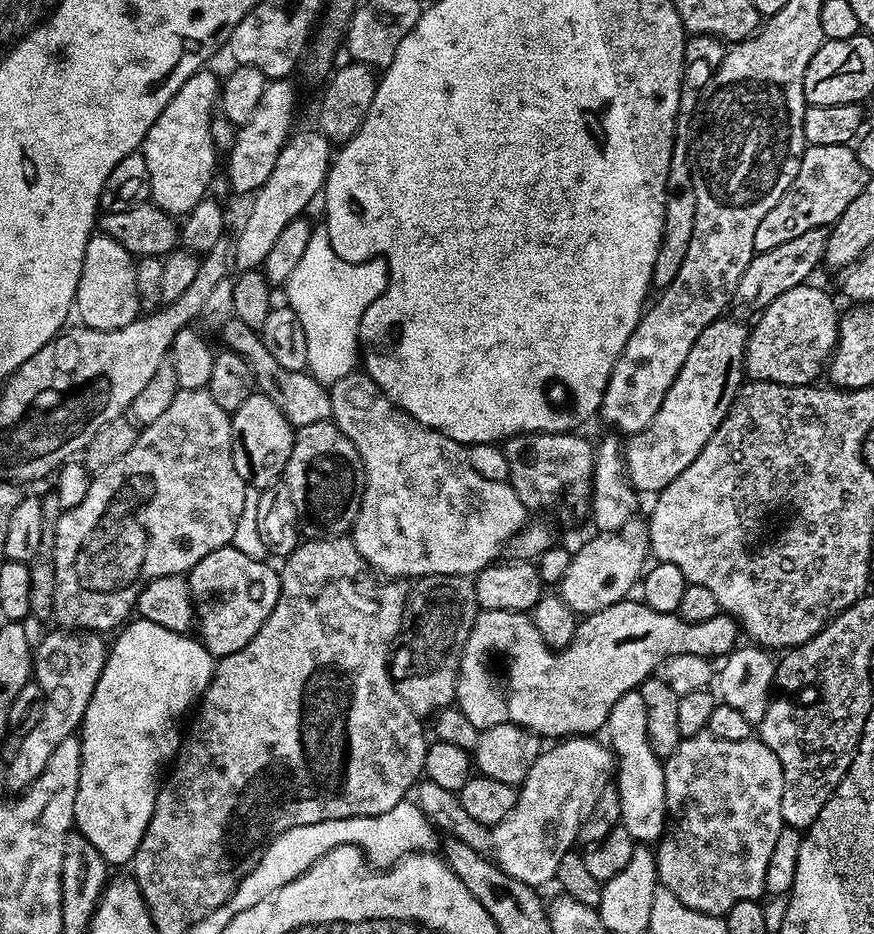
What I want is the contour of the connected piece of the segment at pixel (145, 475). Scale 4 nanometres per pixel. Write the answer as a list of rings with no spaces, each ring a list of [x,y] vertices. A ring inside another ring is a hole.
[[[203,388],[198,390],[181,390],[177,392],[174,402],[164,411],[156,421],[143,425],[137,441],[126,454],[111,462],[101,472],[95,473],[90,479],[86,496],[78,506],[63,509],[58,518],[56,549],[54,550],[54,566],[56,567],[57,590],[54,594],[54,620],[64,630],[79,630],[81,632],[98,632],[108,634],[108,631],[119,629],[133,615],[138,594],[154,578],[163,576],[179,576],[187,574],[206,554],[219,548],[227,548],[234,538],[234,526],[238,526],[238,518],[242,518],[242,506],[246,502],[246,485],[244,480],[234,470],[232,457],[232,417],[218,402],[214,402],[212,395]]]

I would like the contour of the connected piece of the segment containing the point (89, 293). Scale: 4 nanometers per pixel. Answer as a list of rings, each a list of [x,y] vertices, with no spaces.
[[[94,234],[86,244],[86,250],[84,251],[82,272],[79,274],[79,282],[76,285],[76,303],[74,305],[76,314],[79,314],[81,320],[79,320],[85,327],[92,329],[121,329],[122,326],[128,326],[130,322],[136,320],[139,317],[141,307],[140,299],[137,294],[137,276],[136,276],[136,262],[135,259],[129,254],[129,252],[122,246],[118,245],[114,239],[103,234]]]

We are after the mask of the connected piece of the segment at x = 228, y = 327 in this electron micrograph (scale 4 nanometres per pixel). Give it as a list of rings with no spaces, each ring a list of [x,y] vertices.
[[[229,318],[222,324],[222,330],[224,330],[223,347],[229,352],[237,352],[246,358],[256,379],[256,388],[264,392],[266,398],[270,398],[270,402],[274,402],[274,406],[278,406],[278,410],[282,410],[282,414],[286,414],[293,429],[310,426],[314,422],[332,420],[330,391],[325,385],[314,379],[311,372],[286,370],[286,366],[279,364],[274,358],[274,354],[270,354],[270,350],[266,350],[259,331],[246,326],[246,322]]]

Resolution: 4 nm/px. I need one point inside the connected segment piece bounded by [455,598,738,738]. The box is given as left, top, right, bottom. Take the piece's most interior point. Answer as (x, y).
(508, 675)

